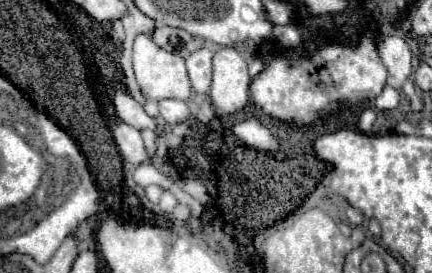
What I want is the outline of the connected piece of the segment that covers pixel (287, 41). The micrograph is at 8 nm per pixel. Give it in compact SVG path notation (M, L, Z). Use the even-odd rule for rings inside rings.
M293 23L275 27L273 33L275 33L275 39L277 39L283 47L287 47L287 49L295 49L295 47L299 47L299 43L301 43L301 31L299 31L297 25L293 25Z

